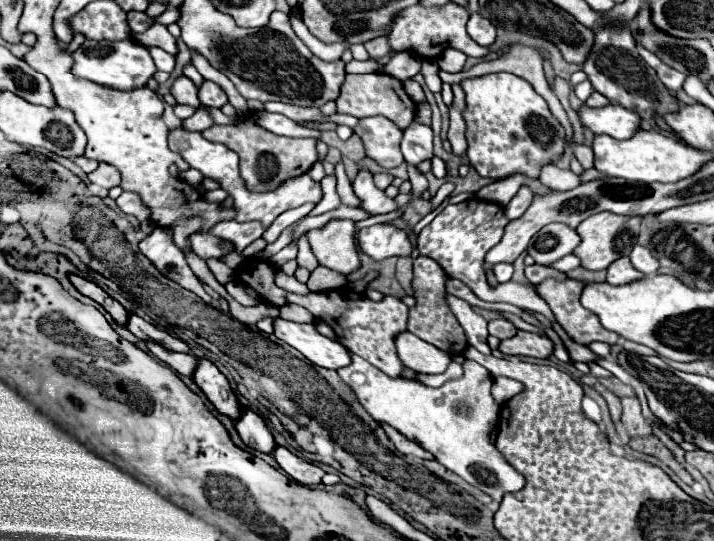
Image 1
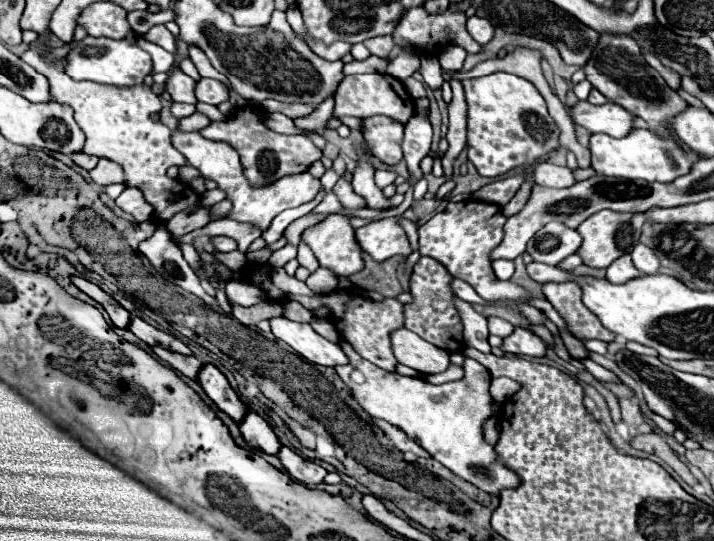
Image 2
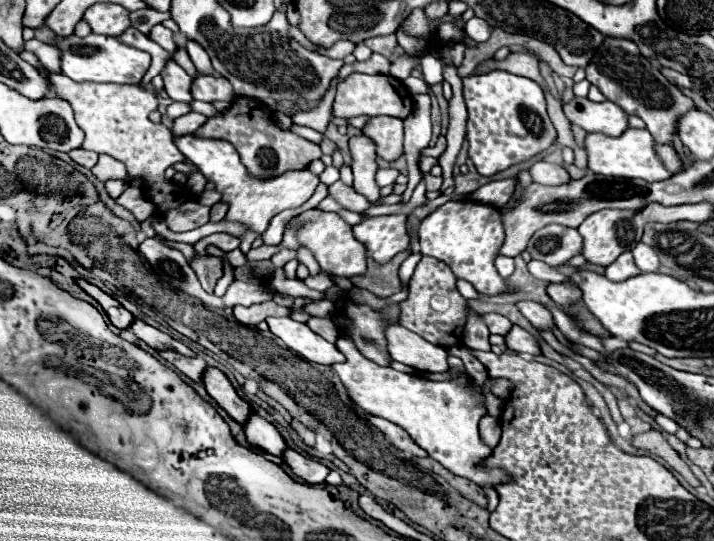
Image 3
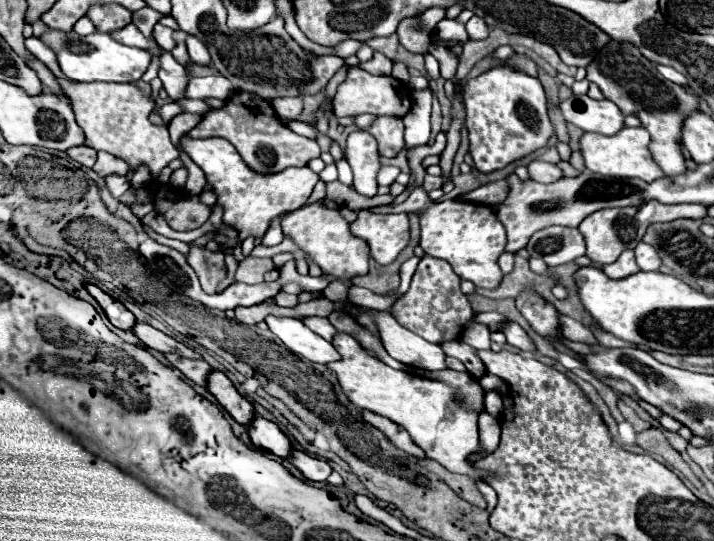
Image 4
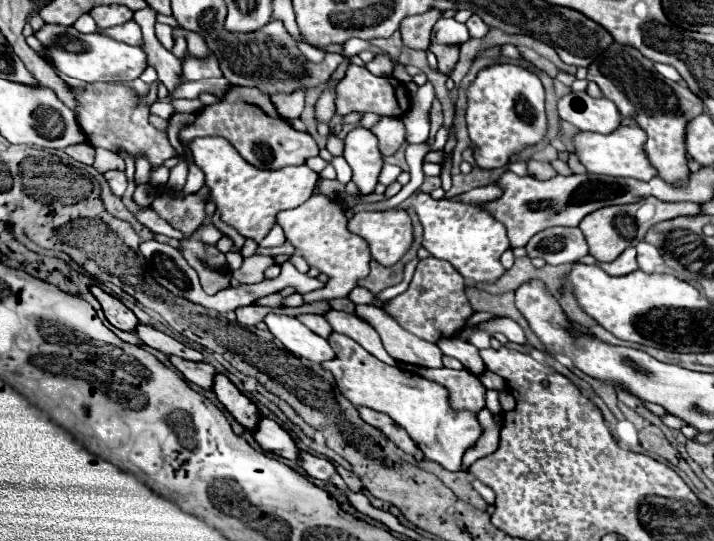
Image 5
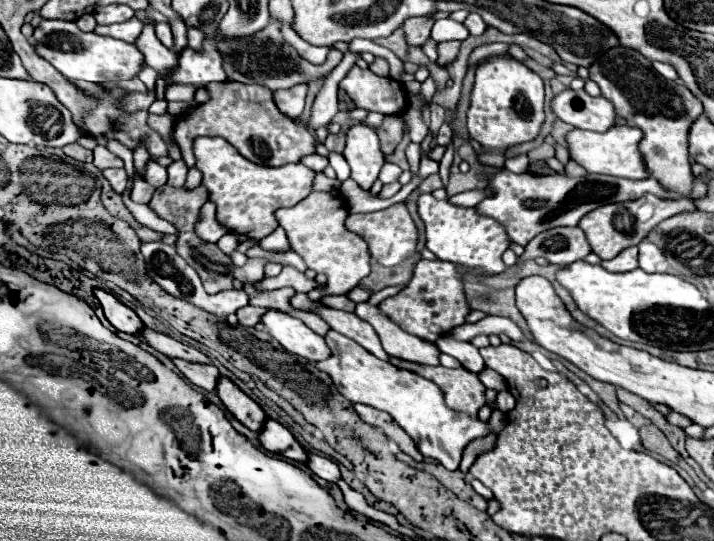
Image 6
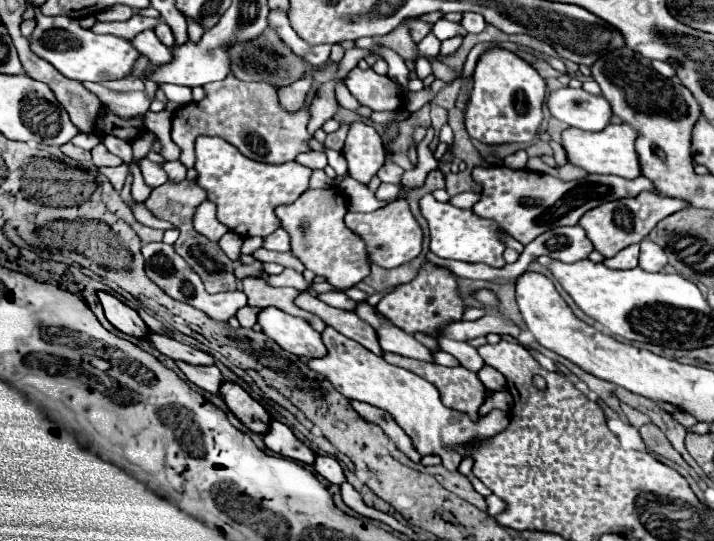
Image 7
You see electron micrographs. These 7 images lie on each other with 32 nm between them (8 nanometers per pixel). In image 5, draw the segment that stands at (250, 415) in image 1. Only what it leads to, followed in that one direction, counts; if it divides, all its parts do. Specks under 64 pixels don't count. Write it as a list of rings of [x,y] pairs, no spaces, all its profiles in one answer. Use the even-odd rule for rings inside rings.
[[[270,418],[260,420],[258,430],[254,432],[254,438],[262,446],[262,450],[266,450],[266,452],[272,452],[272,454],[288,458],[288,460],[300,458],[300,448],[292,440],[292,436]]]

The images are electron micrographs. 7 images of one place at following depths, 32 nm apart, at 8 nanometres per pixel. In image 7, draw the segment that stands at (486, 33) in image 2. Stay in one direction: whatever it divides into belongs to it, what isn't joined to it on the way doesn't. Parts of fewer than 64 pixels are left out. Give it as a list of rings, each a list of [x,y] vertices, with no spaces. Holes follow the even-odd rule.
[[[464,12],[460,24],[462,24],[468,32],[472,32],[472,34],[478,34],[478,32],[482,32],[482,30],[486,28],[484,16],[480,16],[480,14],[476,14],[476,12]]]

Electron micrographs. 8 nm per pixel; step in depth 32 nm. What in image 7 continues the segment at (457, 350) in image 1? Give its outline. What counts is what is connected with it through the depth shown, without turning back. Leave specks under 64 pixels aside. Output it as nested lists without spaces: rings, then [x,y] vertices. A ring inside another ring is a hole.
[[[432,262],[424,264],[420,274],[408,282],[408,284],[400,284],[400,292],[388,292],[376,306],[380,310],[380,314],[384,314],[392,324],[396,324],[398,328],[402,328],[408,334],[414,332],[428,332],[432,336],[436,336],[436,330],[450,322],[450,320],[460,320],[462,312],[464,312],[464,302],[458,296],[458,284],[454,274],[444,268],[444,266],[436,266]]]

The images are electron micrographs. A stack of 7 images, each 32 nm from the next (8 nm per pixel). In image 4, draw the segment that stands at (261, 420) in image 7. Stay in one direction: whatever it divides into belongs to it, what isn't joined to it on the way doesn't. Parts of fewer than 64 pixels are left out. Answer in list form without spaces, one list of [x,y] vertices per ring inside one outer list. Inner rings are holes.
[[[212,372],[208,376],[208,390],[216,396],[216,400],[226,408],[226,412],[242,426],[250,426],[256,418],[254,414],[254,406],[250,400],[246,400],[236,388],[234,384],[228,380],[228,376],[224,372]]]

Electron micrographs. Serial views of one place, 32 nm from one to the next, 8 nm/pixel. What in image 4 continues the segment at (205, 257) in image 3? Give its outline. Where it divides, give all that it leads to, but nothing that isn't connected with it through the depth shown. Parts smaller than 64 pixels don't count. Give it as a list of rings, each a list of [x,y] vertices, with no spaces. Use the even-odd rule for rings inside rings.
[[[190,242],[188,246],[190,246],[190,252],[186,254],[188,264],[198,274],[204,292],[214,294],[218,284],[226,278],[224,254],[216,252],[216,250],[206,250],[204,246],[198,246],[196,242]]]

